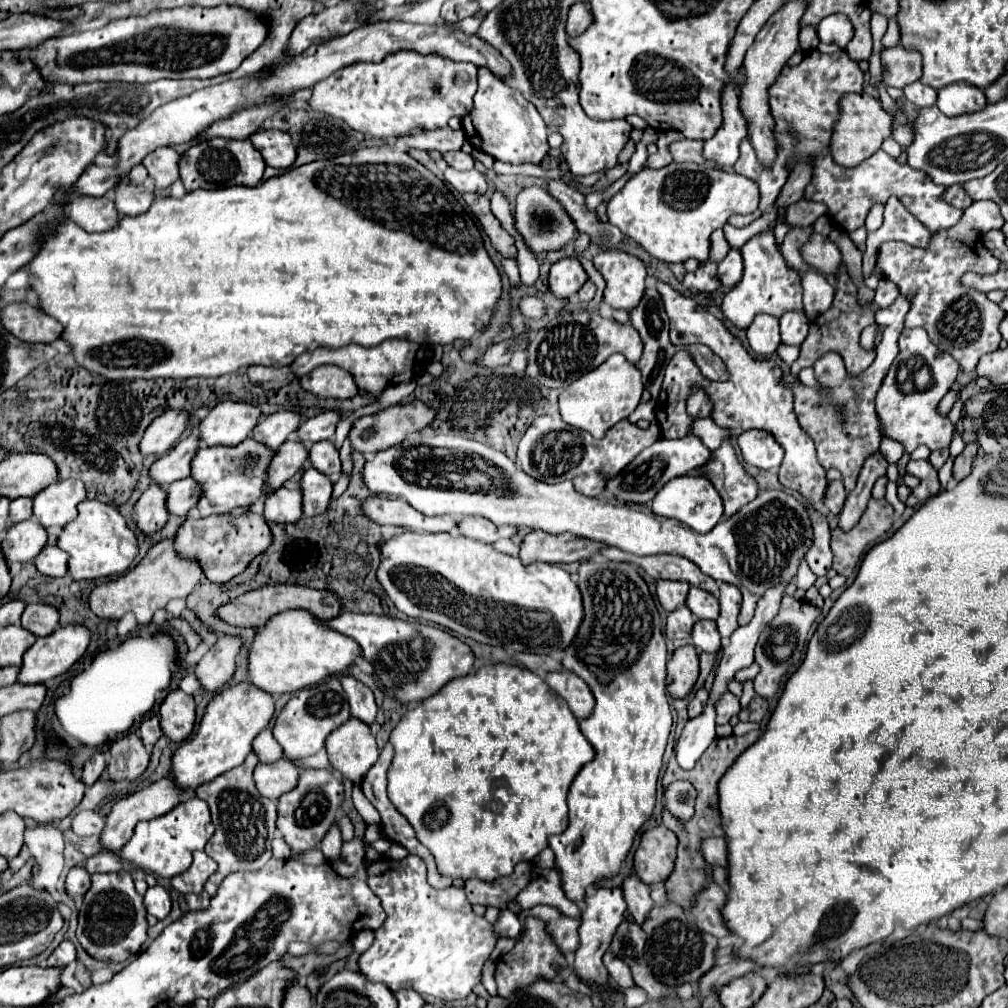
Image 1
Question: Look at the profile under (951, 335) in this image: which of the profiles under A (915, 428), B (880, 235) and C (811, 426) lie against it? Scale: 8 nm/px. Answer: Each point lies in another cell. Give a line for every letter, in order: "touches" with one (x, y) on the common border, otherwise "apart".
A: touches (935, 344)
B: touches (904, 242)
C: touches (908, 309)

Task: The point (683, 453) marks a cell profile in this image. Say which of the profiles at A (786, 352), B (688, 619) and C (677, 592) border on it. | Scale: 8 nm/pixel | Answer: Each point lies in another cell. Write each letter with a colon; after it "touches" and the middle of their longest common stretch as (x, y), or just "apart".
A: apart
B: apart
C: apart

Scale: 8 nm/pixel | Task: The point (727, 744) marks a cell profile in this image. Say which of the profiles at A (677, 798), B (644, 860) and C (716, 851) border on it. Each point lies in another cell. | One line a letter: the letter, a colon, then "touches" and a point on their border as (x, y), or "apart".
A: touches (694, 803)
B: touches (676, 849)
C: touches (701, 848)

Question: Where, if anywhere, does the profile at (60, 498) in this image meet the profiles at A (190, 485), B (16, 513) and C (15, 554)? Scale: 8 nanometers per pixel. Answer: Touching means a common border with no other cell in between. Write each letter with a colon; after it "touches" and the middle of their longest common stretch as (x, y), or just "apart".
A: apart
B: touches (32, 508)
C: touches (42, 526)

